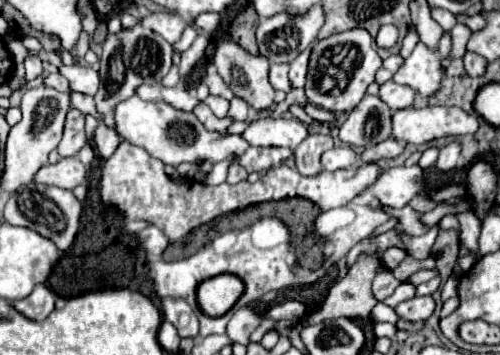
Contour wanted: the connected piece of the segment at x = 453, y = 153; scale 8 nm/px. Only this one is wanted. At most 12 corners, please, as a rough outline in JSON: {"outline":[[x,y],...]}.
{"outline":[[449,143],[439,151],[435,167],[453,171],[459,167],[459,143]]}

